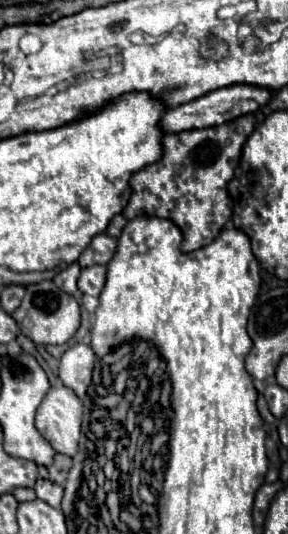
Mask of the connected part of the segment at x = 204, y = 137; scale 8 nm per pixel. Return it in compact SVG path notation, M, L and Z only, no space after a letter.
M245 114L231 122L211 128L173 132L163 138L163 158L149 164L131 178L131 200L123 210L127 220L139 214L151 214L173 220L183 232L183 252L193 252L209 244L225 222L231 218L231 196L227 182L239 164L241 148L255 130L255 116Z

